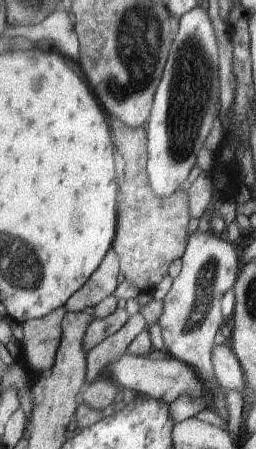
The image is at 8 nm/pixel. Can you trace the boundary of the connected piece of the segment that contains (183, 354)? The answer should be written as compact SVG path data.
M194 231L189 234L184 256L180 257L181 269L172 279L172 283L164 298L161 299L163 311L157 323L161 328L161 337L166 347L166 355L183 361L195 369L195 373L204 386L215 414L224 418L226 407L224 397L226 390L217 384L211 365L211 348L215 335L225 320L221 315L221 298L232 288L239 271L238 250L228 241L222 240L210 231Z

